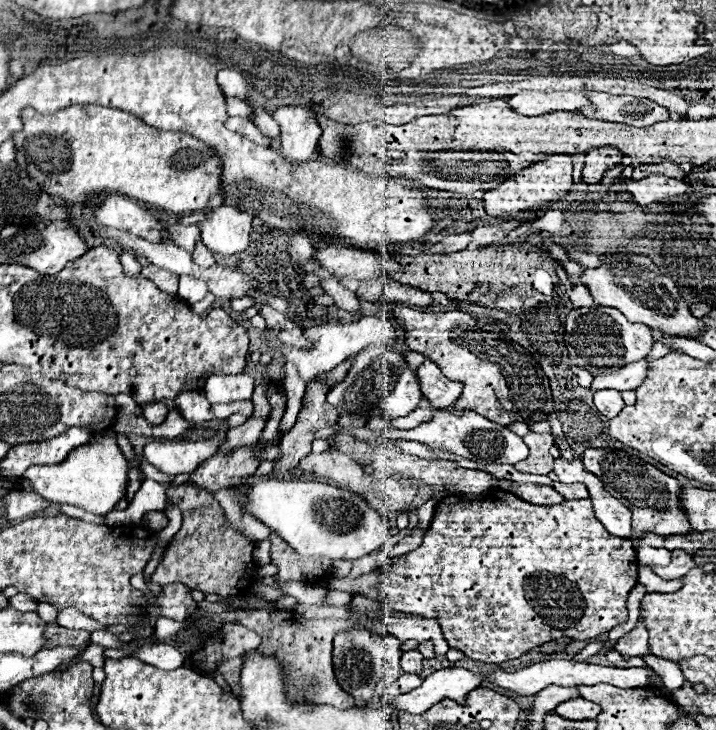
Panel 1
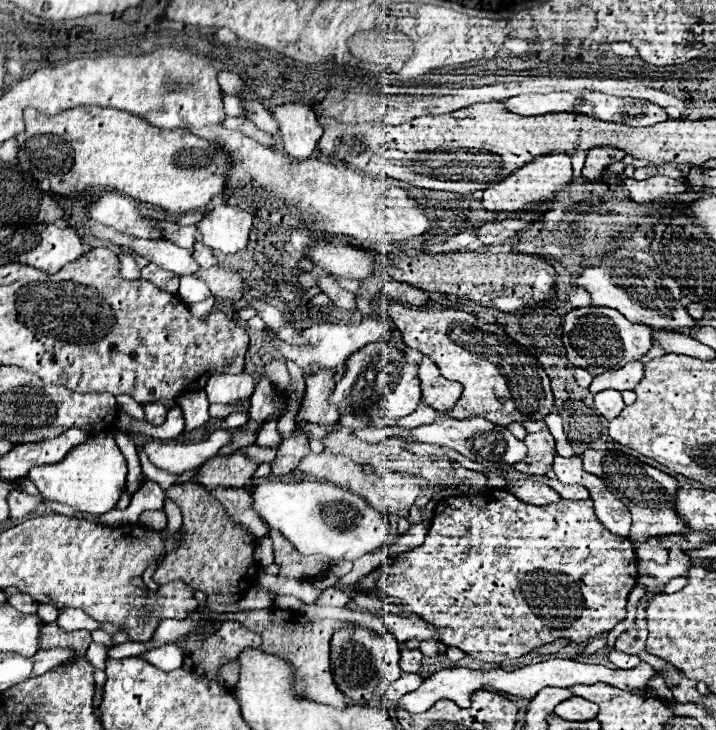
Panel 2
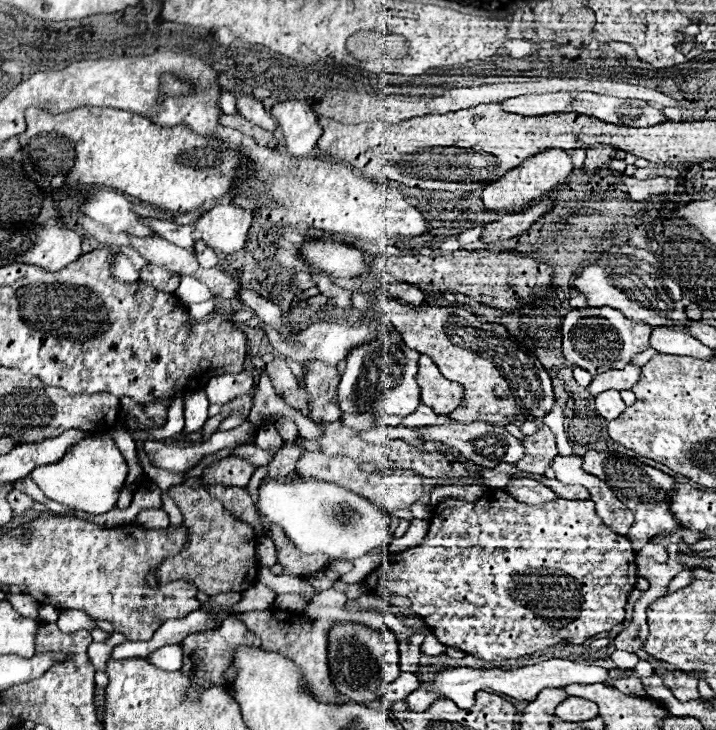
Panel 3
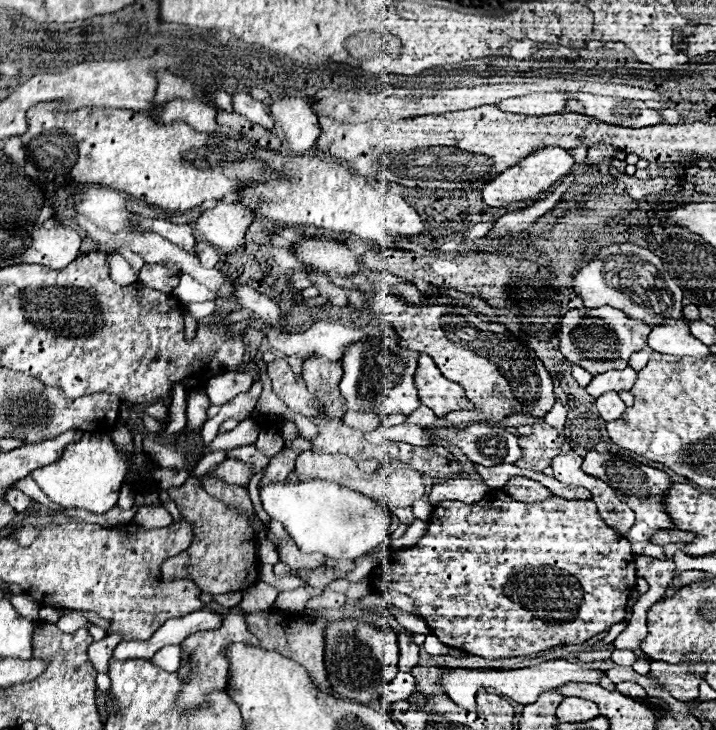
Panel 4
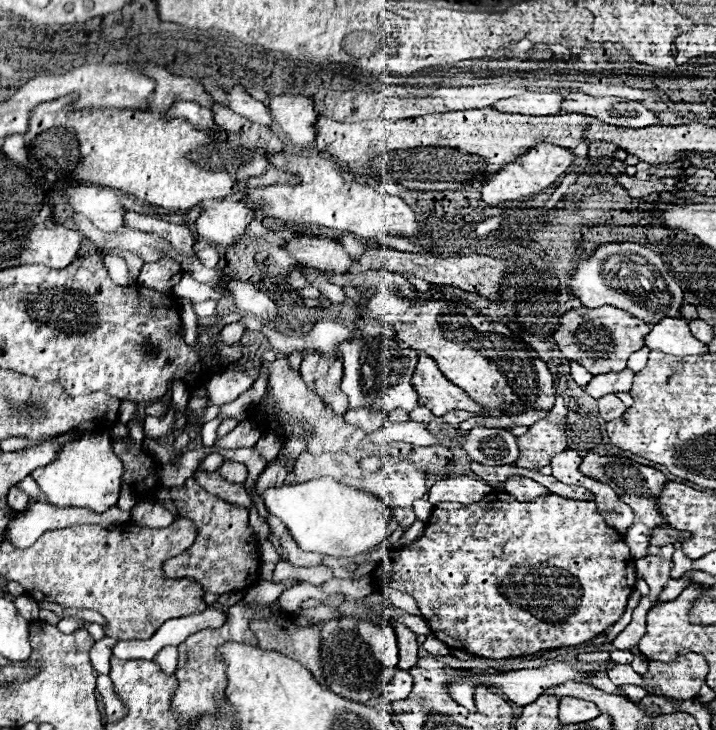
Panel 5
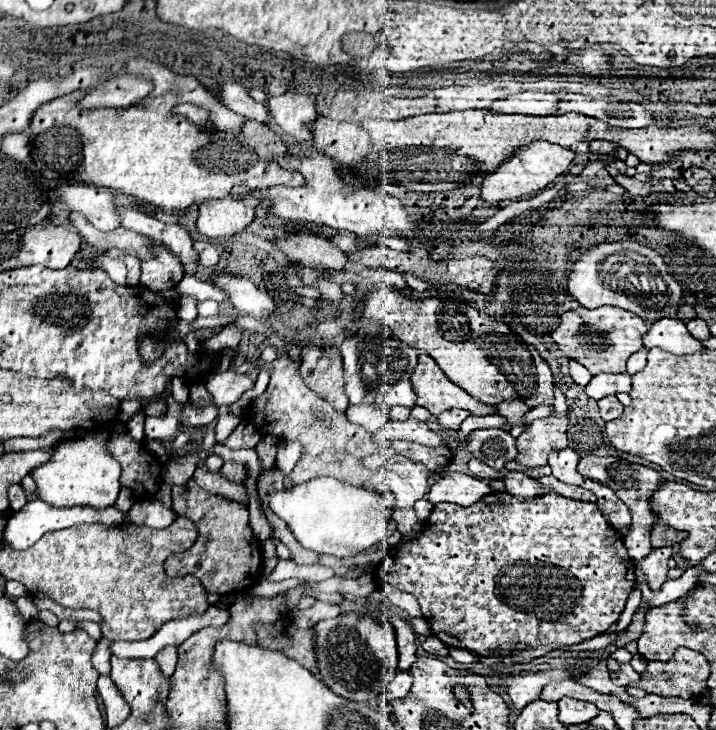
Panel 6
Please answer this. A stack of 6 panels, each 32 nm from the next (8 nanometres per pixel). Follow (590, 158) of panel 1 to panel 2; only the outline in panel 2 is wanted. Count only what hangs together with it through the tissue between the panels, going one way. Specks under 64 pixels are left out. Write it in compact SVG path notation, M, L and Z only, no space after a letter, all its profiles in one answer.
M610 146L592 148L592 150L588 152L588 156L586 156L586 164L584 164L584 168L582 168L582 174L584 174L586 178L590 178L590 180L600 178L602 170L604 170L608 164L612 164L612 162L624 158L624 156L626 156L626 154L624 154L624 152L618 152L618 148L610 148Z

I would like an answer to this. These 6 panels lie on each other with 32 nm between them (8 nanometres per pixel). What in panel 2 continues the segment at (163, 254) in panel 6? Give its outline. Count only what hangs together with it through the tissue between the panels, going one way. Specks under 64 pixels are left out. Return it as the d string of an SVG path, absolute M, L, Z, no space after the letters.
M144 266L140 278L152 282L158 290L164 290L164 292L170 292L170 294L176 294L176 290L178 290L178 276L174 276L174 272L166 272L162 268Z

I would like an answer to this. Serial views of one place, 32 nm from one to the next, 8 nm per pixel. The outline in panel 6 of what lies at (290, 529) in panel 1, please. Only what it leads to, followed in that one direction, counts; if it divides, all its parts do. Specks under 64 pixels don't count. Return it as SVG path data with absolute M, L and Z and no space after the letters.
M312 478L284 492L270 494L270 508L292 530L296 540L318 554L332 554L336 558L350 558L366 548L380 544L393 531L388 529L392 520L394 500L388 500L374 490L342 484L334 478Z

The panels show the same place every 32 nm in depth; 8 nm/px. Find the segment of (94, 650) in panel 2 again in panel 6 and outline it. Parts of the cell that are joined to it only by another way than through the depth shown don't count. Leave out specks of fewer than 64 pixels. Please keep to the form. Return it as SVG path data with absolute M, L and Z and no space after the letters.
M102 638L102 642L98 642L94 654L92 654L92 665L102 676L110 676L110 652L108 652L108 644L110 640Z

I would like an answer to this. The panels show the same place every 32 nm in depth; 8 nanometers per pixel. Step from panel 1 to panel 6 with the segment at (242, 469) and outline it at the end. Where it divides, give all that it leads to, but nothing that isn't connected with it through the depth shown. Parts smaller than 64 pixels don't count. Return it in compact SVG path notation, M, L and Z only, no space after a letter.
M224 462L224 466L222 466L222 476L224 478L228 478L230 482L238 482L238 484L242 484L242 480L246 478L246 470L242 468L242 464L238 464L238 462Z

